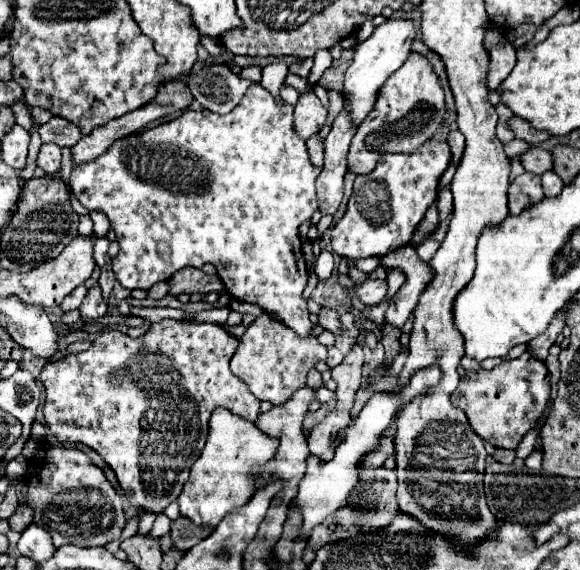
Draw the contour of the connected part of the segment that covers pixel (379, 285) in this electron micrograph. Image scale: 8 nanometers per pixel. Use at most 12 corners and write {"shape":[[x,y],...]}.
{"shape":[[370,280],[346,288],[346,296],[356,296],[374,306],[384,300],[386,280]]}

